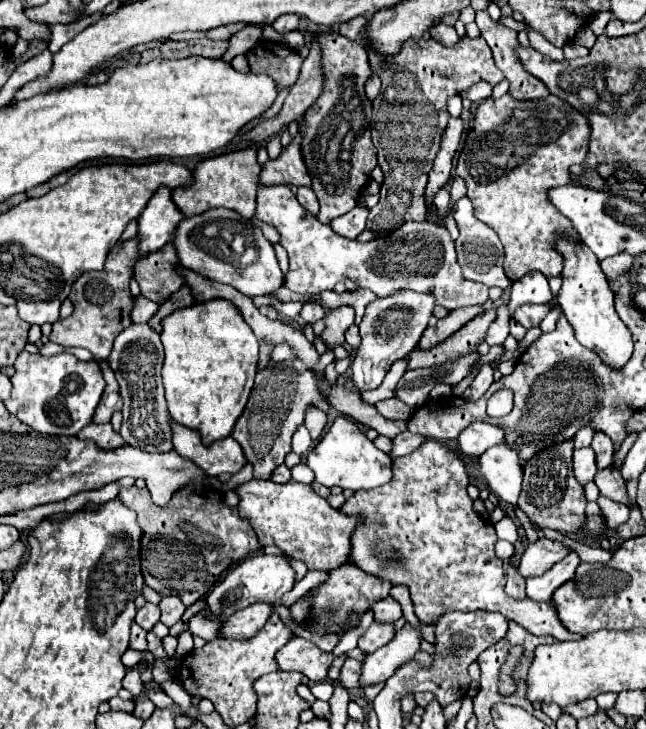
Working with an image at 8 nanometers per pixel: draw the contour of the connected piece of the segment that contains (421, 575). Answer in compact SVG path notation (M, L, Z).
M427 440L415 452L393 460L391 482L379 488L355 492L339 508L347 516L359 518L359 526L351 536L349 562L367 574L391 582L393 586L407 586L415 604L415 614L421 622L431 624L447 610L493 610L501 612L509 620L519 622L533 634L549 634L555 640L579 640L579 636L569 634L563 628L555 608L549 602L536 602L529 598L513 600L505 594L503 560L499 560L493 550L493 544L497 542L495 528L489 520L473 510L473 500L465 490L467 484L469 476L459 454L437 440Z

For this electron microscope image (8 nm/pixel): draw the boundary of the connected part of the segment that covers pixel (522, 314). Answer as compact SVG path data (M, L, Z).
M539 304L539 306L523 306L523 308L519 308L519 310L515 311L513 318L525 328L531 328L531 326L537 326L547 314L549 314L549 308L545 304Z

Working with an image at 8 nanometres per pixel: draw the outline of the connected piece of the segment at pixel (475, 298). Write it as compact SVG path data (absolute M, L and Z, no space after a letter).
M261 186L257 192L255 216L277 228L281 244L287 246L289 272L283 284L297 294L319 294L323 290L331 290L337 282L343 282L349 276L359 284L359 288L369 288L377 296L389 296L401 288L433 292L437 304L449 310L487 302L487 286L463 278L457 264L455 244L439 222L427 220L425 224L403 224L399 232L393 232L383 240L359 244L357 240L335 234L327 224L321 224L315 216L303 210L289 186Z

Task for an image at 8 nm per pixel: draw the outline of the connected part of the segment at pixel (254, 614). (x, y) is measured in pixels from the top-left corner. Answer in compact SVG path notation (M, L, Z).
M253 604L235 612L235 616L227 620L227 628L223 628L223 638L235 638L235 640L253 638L265 626L271 612L273 604Z

